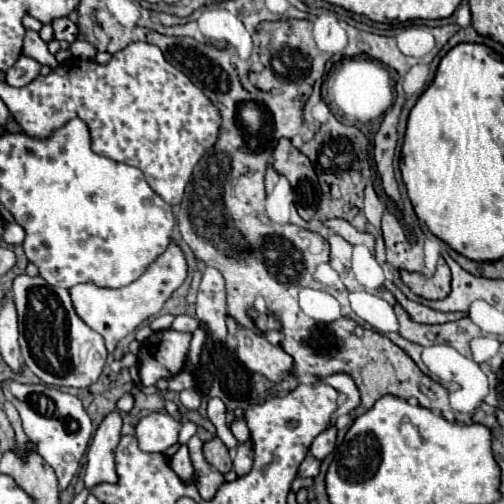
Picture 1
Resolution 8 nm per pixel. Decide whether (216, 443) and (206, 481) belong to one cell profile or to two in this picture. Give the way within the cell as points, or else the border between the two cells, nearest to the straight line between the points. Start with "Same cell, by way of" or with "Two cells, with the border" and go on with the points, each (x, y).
Two cells, with the border (204, 443), (203, 453), (207, 463), (209, 463), (209, 465), (213, 466), (215, 469), (217, 469), (219, 473), (224, 474)

